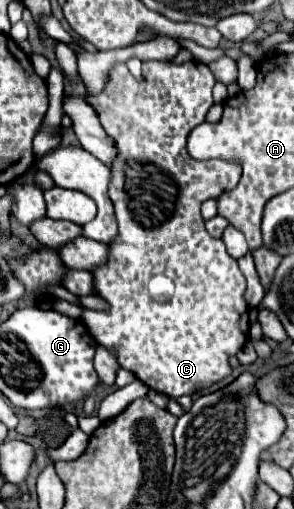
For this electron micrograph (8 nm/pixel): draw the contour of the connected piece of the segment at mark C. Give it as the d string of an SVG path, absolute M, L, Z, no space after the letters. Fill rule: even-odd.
M149 60L143 62L141 78L133 78L121 62L109 70L109 80L99 94L85 94L85 100L93 106L103 130L115 140L117 148L117 156L111 164L109 198L115 206L119 232L107 244L107 262L91 270L93 290L109 308L83 310L81 322L99 346L115 350L121 368L133 372L149 388L171 398L195 394L195 390L209 388L229 376L229 358L233 358L249 338L249 308L243 300L245 276L237 260L227 254L223 240L213 238L205 230L199 212L205 200L217 198L227 188L233 190L239 184L241 164L221 158L201 162L187 154L187 136L195 126L205 122L205 114L213 106L213 84L215 76L209 66L195 60L185 64ZM157 274L169 276L175 284L173 296L165 302L157 302L149 294L149 280Z

